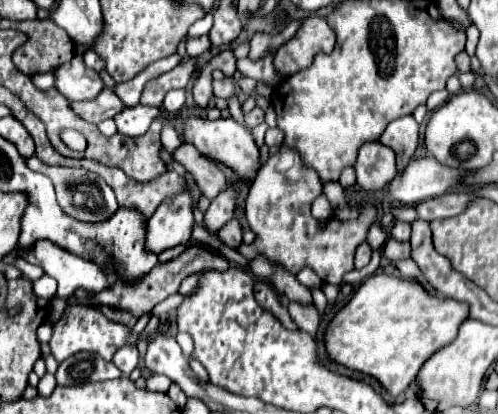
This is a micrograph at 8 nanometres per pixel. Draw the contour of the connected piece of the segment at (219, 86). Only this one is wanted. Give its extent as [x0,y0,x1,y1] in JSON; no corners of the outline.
[212,79,238,99]

